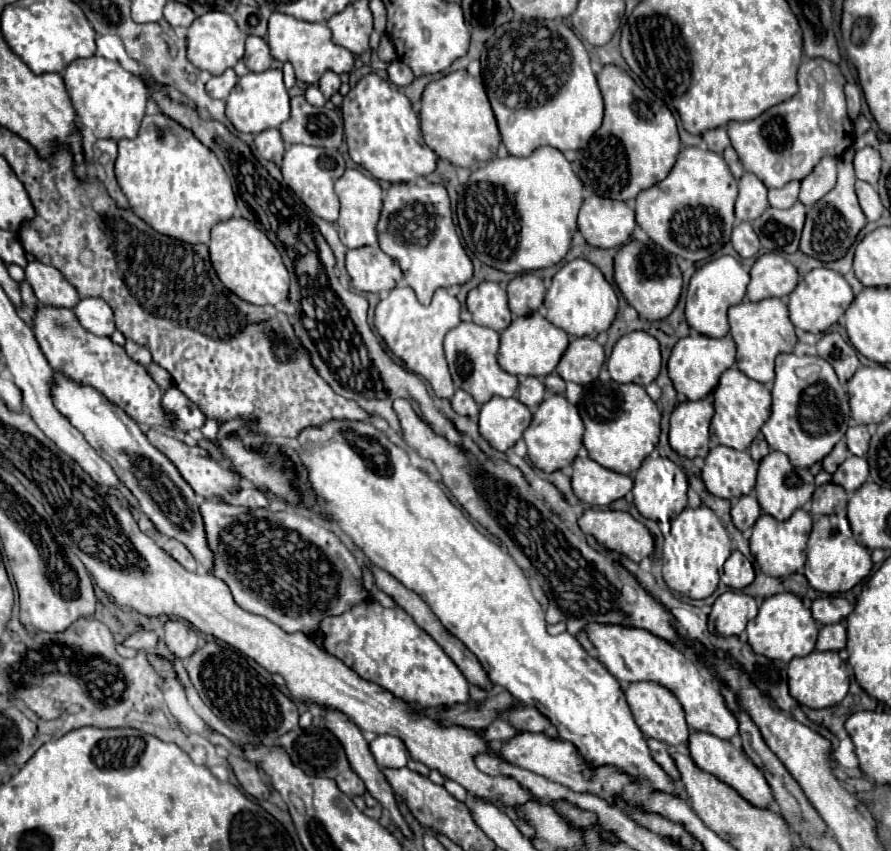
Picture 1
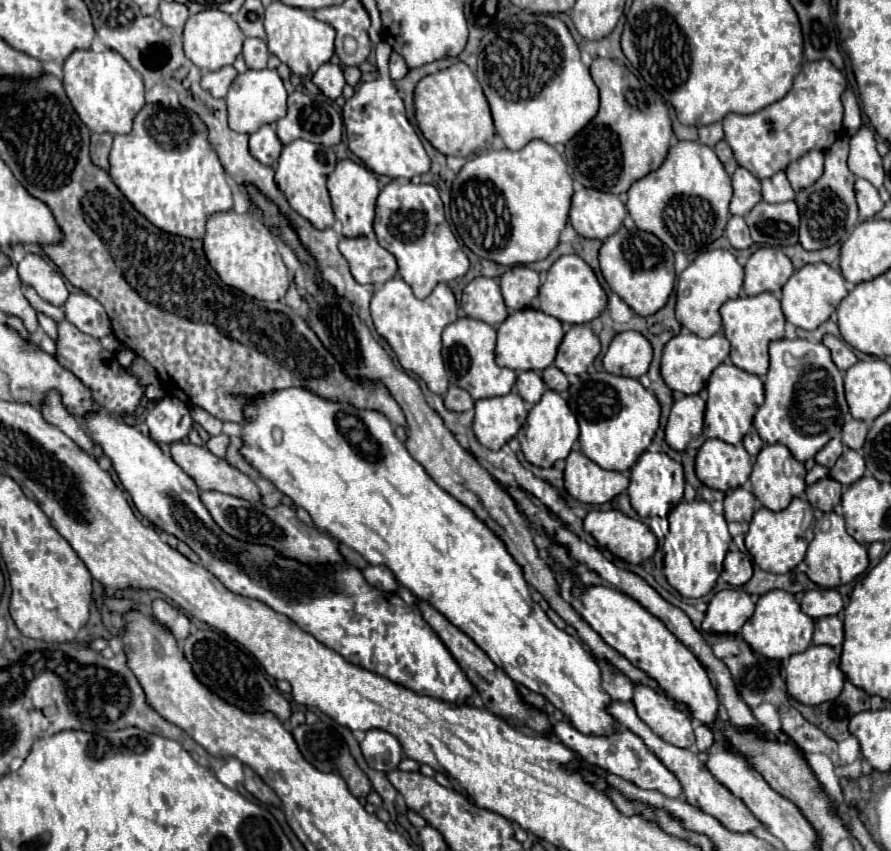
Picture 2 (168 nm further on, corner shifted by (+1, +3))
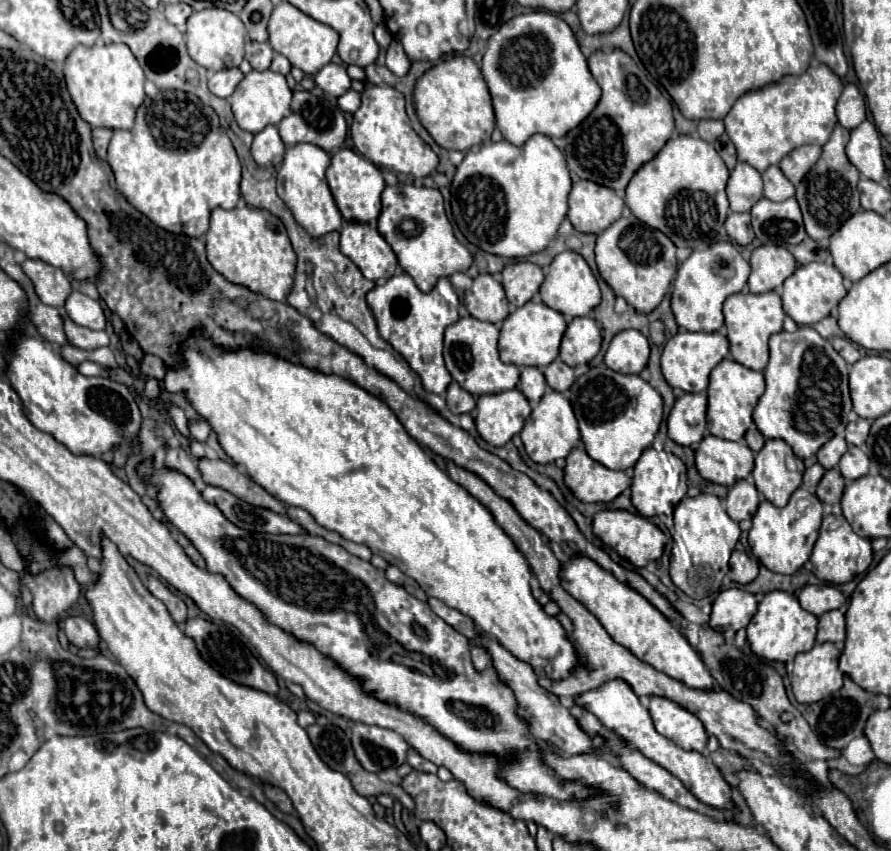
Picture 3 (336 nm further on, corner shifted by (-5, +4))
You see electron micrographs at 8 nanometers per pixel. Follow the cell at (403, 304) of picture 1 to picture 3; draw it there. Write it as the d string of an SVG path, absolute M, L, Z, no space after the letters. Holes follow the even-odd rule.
M400 273L376 285L368 295L368 305L378 321L380 335L408 361L408 365L420 375L422 385L430 393L444 395L452 377L442 359L442 341L444 329L460 319L458 307L460 299L452 287L452 283L442 277L436 287L426 295L422 293L408 273Z

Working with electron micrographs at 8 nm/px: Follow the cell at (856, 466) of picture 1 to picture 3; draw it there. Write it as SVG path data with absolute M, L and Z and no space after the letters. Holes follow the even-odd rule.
M850 445L848 451L842 455L838 469L846 481L854 481L854 479L864 477L868 473L868 465L870 465L870 459L864 455L864 451Z

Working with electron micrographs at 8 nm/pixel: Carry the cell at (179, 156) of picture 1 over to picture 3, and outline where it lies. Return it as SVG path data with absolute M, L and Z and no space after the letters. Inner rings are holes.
M162 91L154 99L146 97L136 113L134 127L128 131L114 131L108 147L108 163L128 203L170 233L202 237L208 231L212 209L234 209L240 199L240 161L218 115L198 97L182 91Z

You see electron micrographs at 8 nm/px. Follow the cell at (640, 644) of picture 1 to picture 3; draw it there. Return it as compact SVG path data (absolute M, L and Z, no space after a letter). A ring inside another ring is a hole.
M572 557L570 565L562 567L560 579L562 587L576 601L580 601L592 615L598 617L608 635L622 647L630 649L638 659L666 673L668 677L682 681L692 689L708 691L708 687L712 687L712 675L708 673L704 661L692 649L688 639L638 591L620 583L612 573L604 571L598 563L594 563L588 557Z

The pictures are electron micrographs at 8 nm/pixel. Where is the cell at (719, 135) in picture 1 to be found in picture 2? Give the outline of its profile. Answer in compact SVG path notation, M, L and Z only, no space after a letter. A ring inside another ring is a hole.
M720 122L708 124L708 126L700 126L698 134L700 134L700 142L710 146L710 148L714 148L714 144L718 144L718 140L724 138L724 130L722 130Z

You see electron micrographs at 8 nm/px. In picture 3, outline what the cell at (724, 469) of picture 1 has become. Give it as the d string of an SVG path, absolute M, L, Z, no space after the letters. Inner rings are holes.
M706 435L696 449L696 467L706 481L732 487L752 473L754 453L746 443Z

